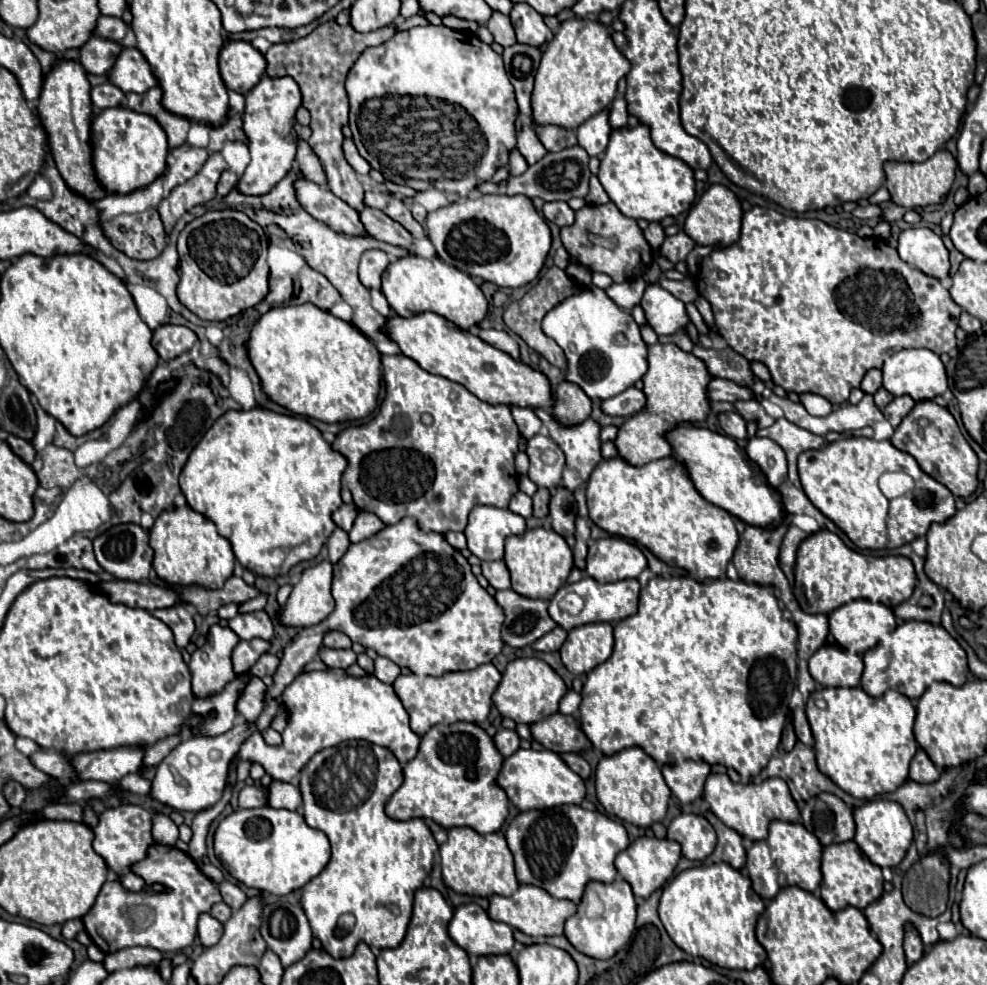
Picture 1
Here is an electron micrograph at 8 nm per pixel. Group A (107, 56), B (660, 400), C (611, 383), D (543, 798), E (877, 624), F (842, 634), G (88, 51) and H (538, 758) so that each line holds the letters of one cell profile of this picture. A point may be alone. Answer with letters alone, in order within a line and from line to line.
A G
B
C
D H
E F

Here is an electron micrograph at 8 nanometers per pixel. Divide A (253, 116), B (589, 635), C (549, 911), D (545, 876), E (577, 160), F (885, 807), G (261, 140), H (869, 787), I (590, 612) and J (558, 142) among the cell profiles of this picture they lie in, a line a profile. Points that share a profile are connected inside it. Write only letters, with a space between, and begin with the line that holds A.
A G
B
C
D
E
F
H
I
J

